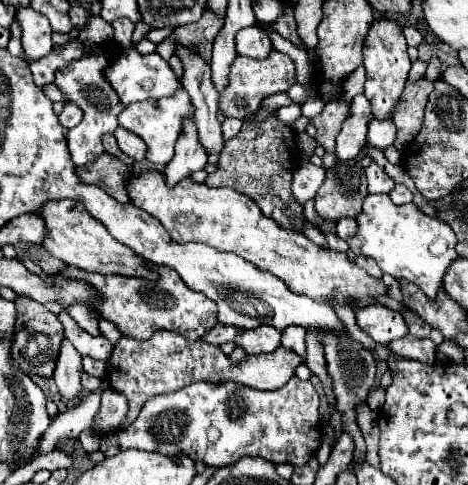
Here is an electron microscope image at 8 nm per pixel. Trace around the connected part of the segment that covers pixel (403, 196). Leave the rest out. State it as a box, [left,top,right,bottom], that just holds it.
[390,185,412,205]

